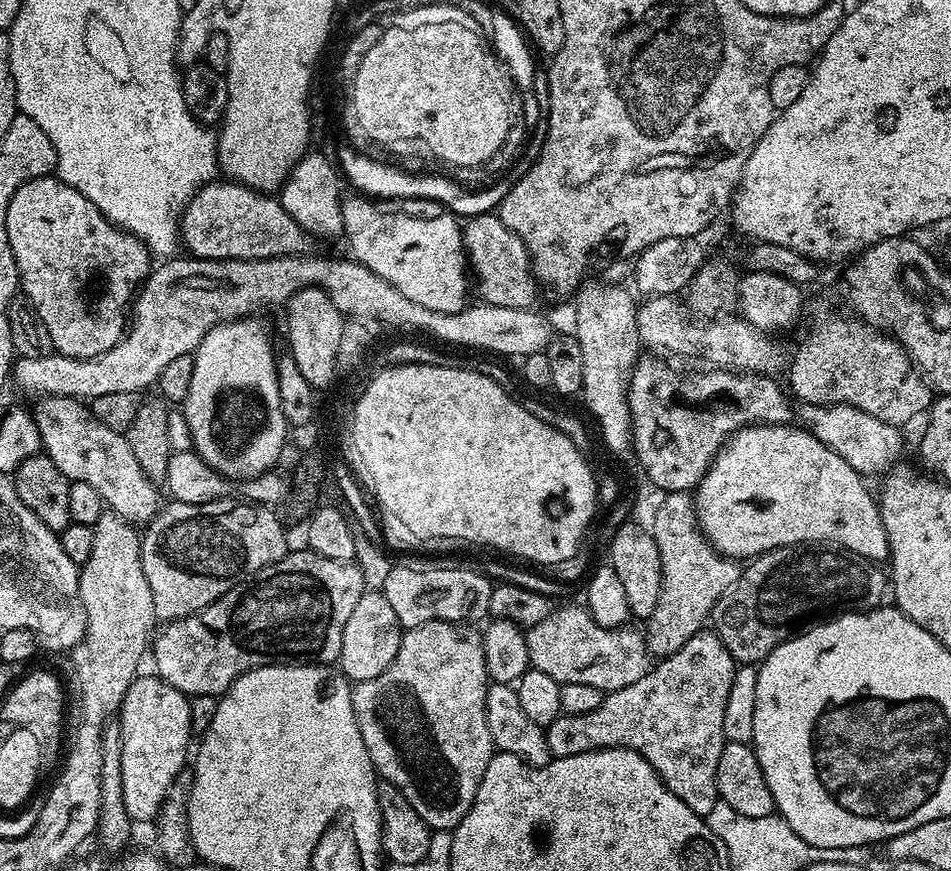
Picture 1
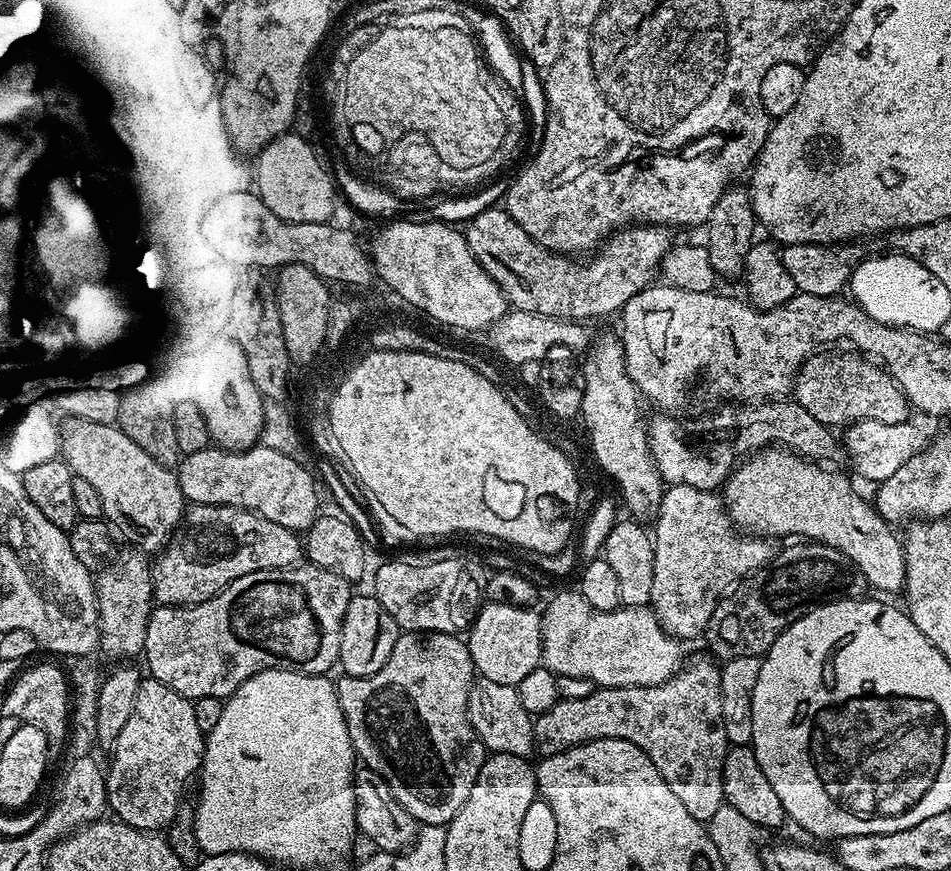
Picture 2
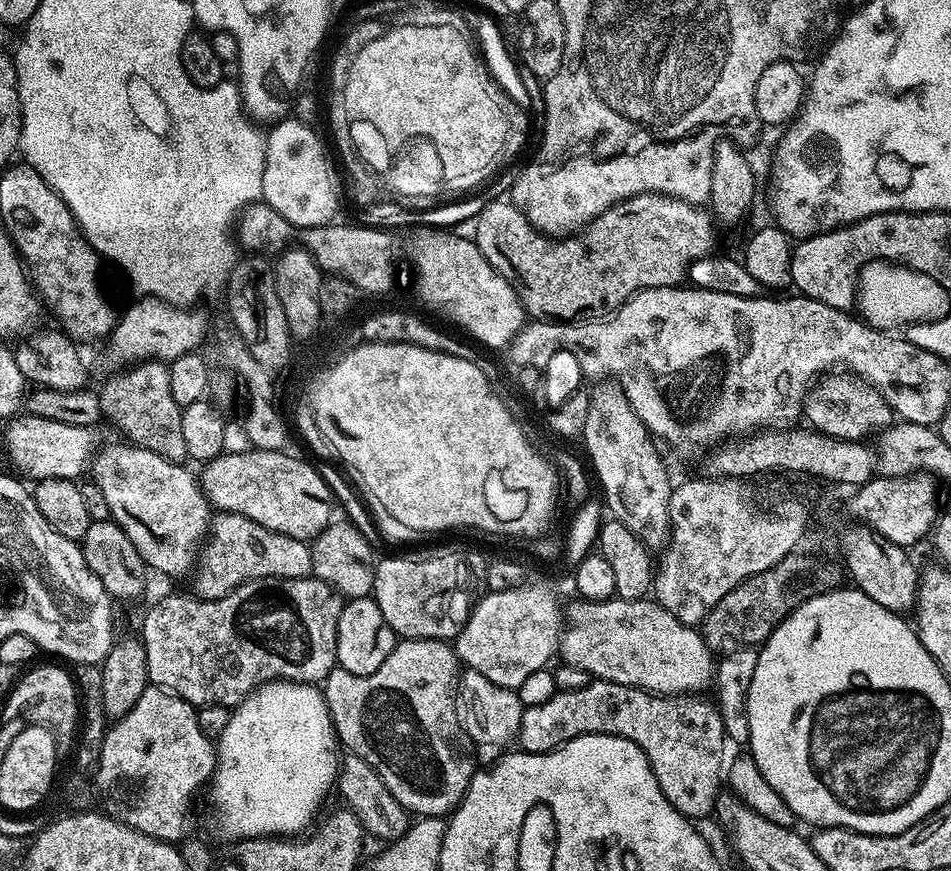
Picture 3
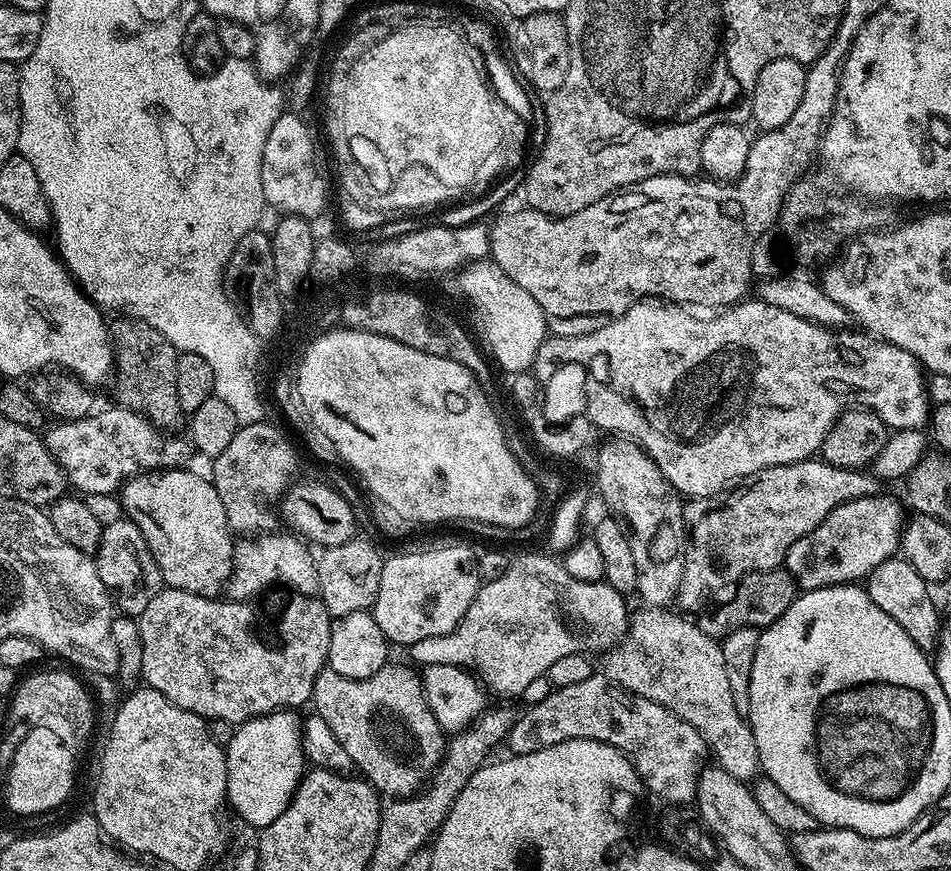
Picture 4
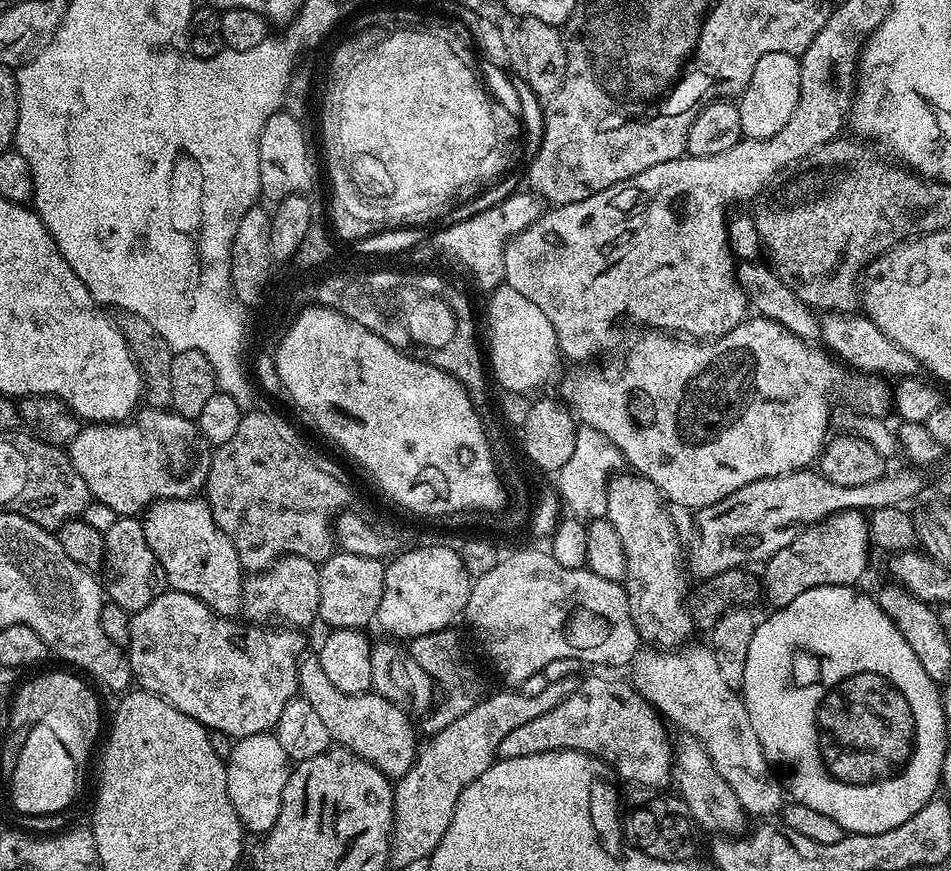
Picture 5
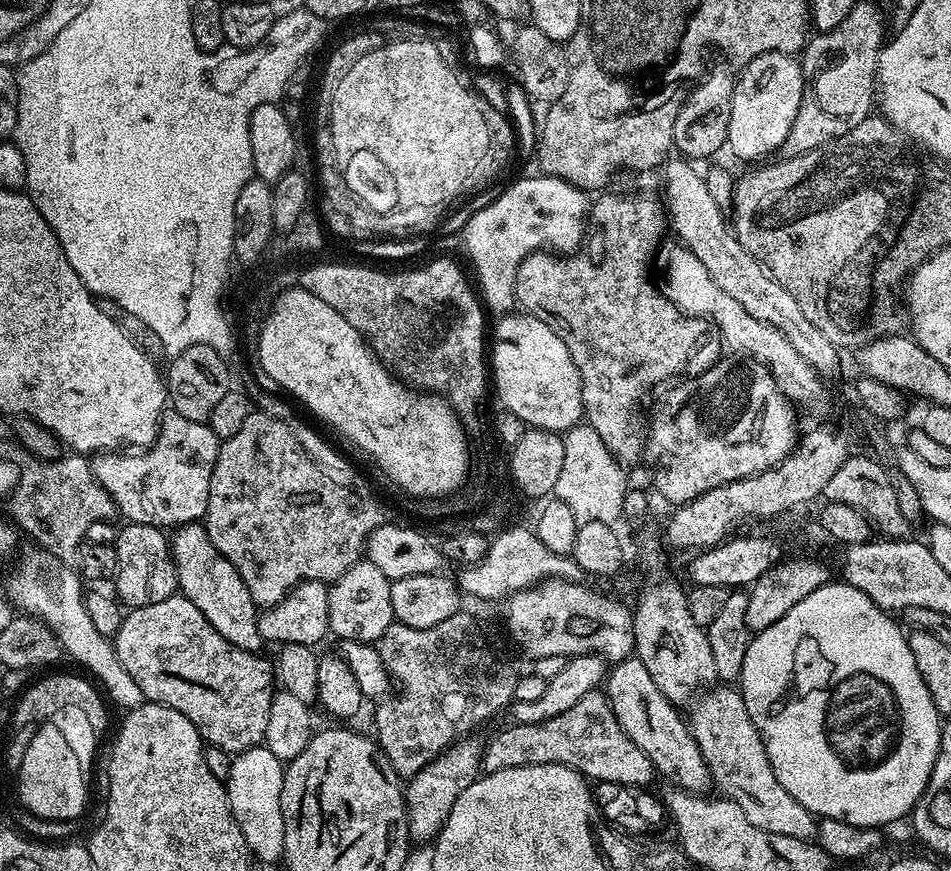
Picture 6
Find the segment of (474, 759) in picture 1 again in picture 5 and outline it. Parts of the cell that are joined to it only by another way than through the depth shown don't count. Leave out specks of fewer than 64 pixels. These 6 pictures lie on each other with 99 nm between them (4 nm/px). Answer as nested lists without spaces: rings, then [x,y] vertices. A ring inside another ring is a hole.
[[[308,654],[300,662],[300,683],[298,692],[303,699],[314,706],[318,718],[322,718],[326,730],[337,745],[348,748],[354,754],[366,758],[382,774],[390,778],[405,776],[418,755],[416,732],[408,721],[409,713],[391,701],[369,690],[357,696],[347,696],[330,683],[322,671],[319,655]]]

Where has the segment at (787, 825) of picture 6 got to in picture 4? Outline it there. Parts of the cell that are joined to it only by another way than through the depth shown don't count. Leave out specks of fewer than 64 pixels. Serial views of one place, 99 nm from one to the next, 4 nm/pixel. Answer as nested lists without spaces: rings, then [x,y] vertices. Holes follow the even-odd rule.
[[[640,606],[631,613],[622,641],[606,656],[612,667],[611,679],[626,691],[650,698],[650,702],[658,702],[658,706],[678,714],[702,734],[719,768],[734,778],[751,782],[761,771],[758,746],[745,713],[734,706],[720,640],[707,636],[699,623],[691,624],[687,615],[672,611],[671,607]]]

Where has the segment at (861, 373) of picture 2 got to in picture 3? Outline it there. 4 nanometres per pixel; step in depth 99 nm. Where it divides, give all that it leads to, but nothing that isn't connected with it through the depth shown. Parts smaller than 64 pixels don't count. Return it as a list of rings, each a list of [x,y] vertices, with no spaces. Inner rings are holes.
[[[852,378],[847,379],[828,380],[824,385],[821,383],[809,395],[806,401],[806,420],[812,423],[809,425],[815,431],[824,436],[832,436],[835,440],[858,440],[861,442],[872,438],[868,436],[874,435],[875,432],[883,433],[891,428],[894,423],[892,407],[868,384],[857,382]]]

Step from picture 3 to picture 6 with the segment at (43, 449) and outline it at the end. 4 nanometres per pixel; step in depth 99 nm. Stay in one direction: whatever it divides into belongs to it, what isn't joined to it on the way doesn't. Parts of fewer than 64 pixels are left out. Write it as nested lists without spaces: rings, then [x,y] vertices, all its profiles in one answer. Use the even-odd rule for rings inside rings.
[[[175,410],[165,411],[160,417],[160,428],[156,441],[143,450],[105,450],[91,457],[92,473],[97,482],[110,494],[116,504],[117,513],[125,521],[134,524],[149,524],[165,530],[182,524],[203,521],[210,498],[210,474],[214,474],[214,462],[221,446],[220,437],[205,422],[194,422],[182,418]]]

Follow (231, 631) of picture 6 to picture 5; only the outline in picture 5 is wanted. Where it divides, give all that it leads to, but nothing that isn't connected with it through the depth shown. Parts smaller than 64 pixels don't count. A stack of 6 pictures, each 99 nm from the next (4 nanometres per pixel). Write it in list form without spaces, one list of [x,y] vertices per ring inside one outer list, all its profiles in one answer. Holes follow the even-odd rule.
[[[207,499],[157,500],[143,513],[142,523],[146,540],[150,542],[150,548],[156,555],[156,563],[164,570],[164,580],[172,583],[169,585],[175,591],[198,598],[220,616],[236,618],[241,615],[246,573],[240,567],[238,550],[234,550],[234,542],[230,542],[230,538],[226,538],[226,534],[222,534],[222,530],[214,522],[214,514]]]

